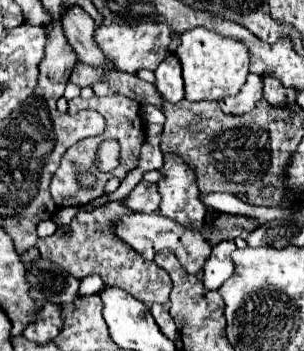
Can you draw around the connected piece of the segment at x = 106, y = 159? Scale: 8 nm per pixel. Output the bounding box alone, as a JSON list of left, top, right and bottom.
[96,141,118,171]

